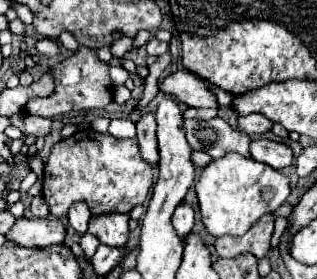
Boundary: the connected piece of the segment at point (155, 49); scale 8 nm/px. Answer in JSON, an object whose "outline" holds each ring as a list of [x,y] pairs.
{"outline":[[[151,39],[151,41],[147,43],[147,53],[149,53],[149,55],[159,57],[159,55],[163,55],[163,53],[167,53],[167,51],[169,51],[169,43],[165,43],[165,41]]]}

